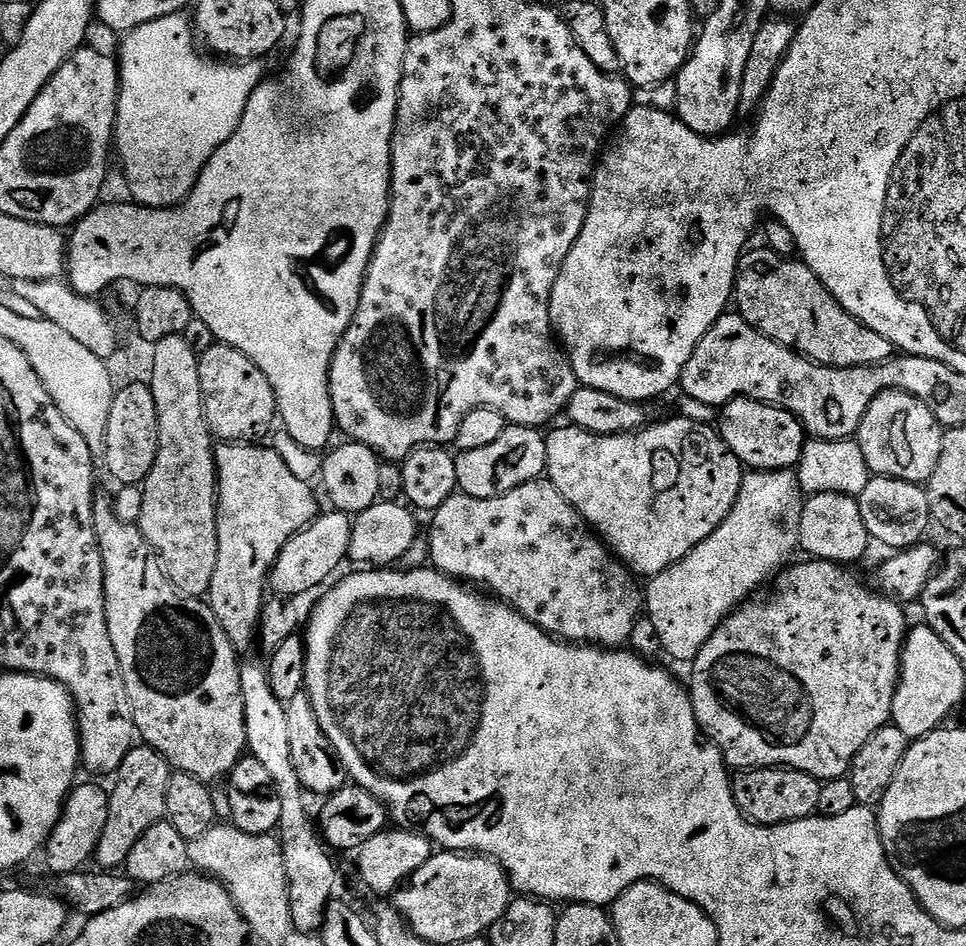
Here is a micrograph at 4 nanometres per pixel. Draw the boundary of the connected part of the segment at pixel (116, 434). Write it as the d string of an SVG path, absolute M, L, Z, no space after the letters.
M136 384L127 386L124 390L118 390L115 392L113 405L110 406L109 421L106 423L102 464L108 467L108 472L117 480L117 485L140 486L150 474L154 466L154 458L158 458L158 410L154 406L151 387Z

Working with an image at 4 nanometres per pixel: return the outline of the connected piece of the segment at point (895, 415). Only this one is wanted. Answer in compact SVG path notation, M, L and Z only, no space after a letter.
M883 392L870 402L870 410L860 423L858 443L868 463L869 473L877 476L889 476L895 480L909 480L912 484L923 485L932 476L934 466L938 466L938 458L942 450L944 432L934 414L918 398L905 392Z

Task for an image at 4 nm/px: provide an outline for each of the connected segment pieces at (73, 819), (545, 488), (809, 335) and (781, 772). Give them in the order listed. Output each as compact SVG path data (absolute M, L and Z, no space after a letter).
M77 783L64 799L58 822L42 849L42 857L48 863L53 877L79 872L87 865L84 864L87 860L91 861L95 857L98 838L102 838L102 830L106 830L106 818L110 815L108 793L107 787Z
M547 479L532 480L498 498L451 496L442 502L431 520L430 564L437 572L487 590L557 640L609 650L627 645L630 630L634 630L634 622L642 614L641 585L640 588L636 585L637 577L612 555L604 541L588 527L582 514L578 514Z
M767 246L754 248L741 255L736 268L734 308L756 332L827 368L865 368L894 355L890 341L850 315L803 259L780 256Z
M750 768L732 776L732 793L740 813L746 820L767 828L817 815L820 785L821 781L810 774L793 768Z

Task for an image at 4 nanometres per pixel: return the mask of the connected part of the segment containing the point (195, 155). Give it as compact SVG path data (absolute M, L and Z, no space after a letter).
M177 14L138 26L123 37L124 45L118 55L120 101L116 104L114 148L117 153L120 151L124 176L132 191L131 199L146 208L175 208L181 204L198 182L214 150L238 130L250 94L266 76L263 59L247 62L221 62L216 58L203 60L193 21L186 17Z

